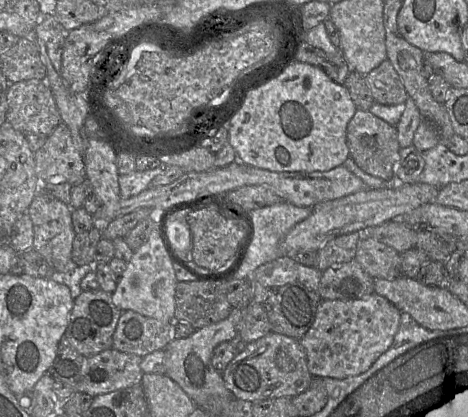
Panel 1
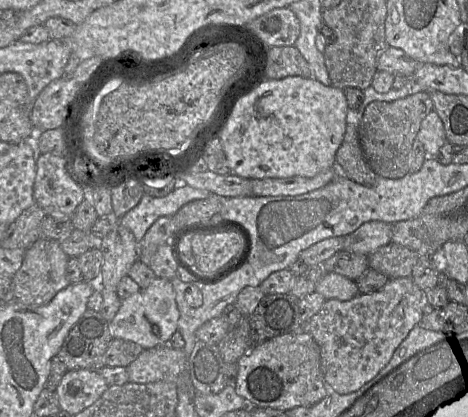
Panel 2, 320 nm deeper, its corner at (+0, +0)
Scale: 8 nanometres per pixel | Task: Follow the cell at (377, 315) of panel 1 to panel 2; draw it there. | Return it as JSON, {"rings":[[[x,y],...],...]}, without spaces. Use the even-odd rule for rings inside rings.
{"rings":[[[399,277],[389,279],[386,284],[377,291],[358,294],[349,300],[327,299],[320,310],[307,323],[307,331],[312,335],[320,348],[322,372],[325,382],[338,393],[347,394],[359,389],[367,381],[371,380],[389,362],[396,348],[405,339],[412,328],[421,323],[421,319],[427,310],[425,292],[426,291],[422,290],[414,283],[411,277]]]}

